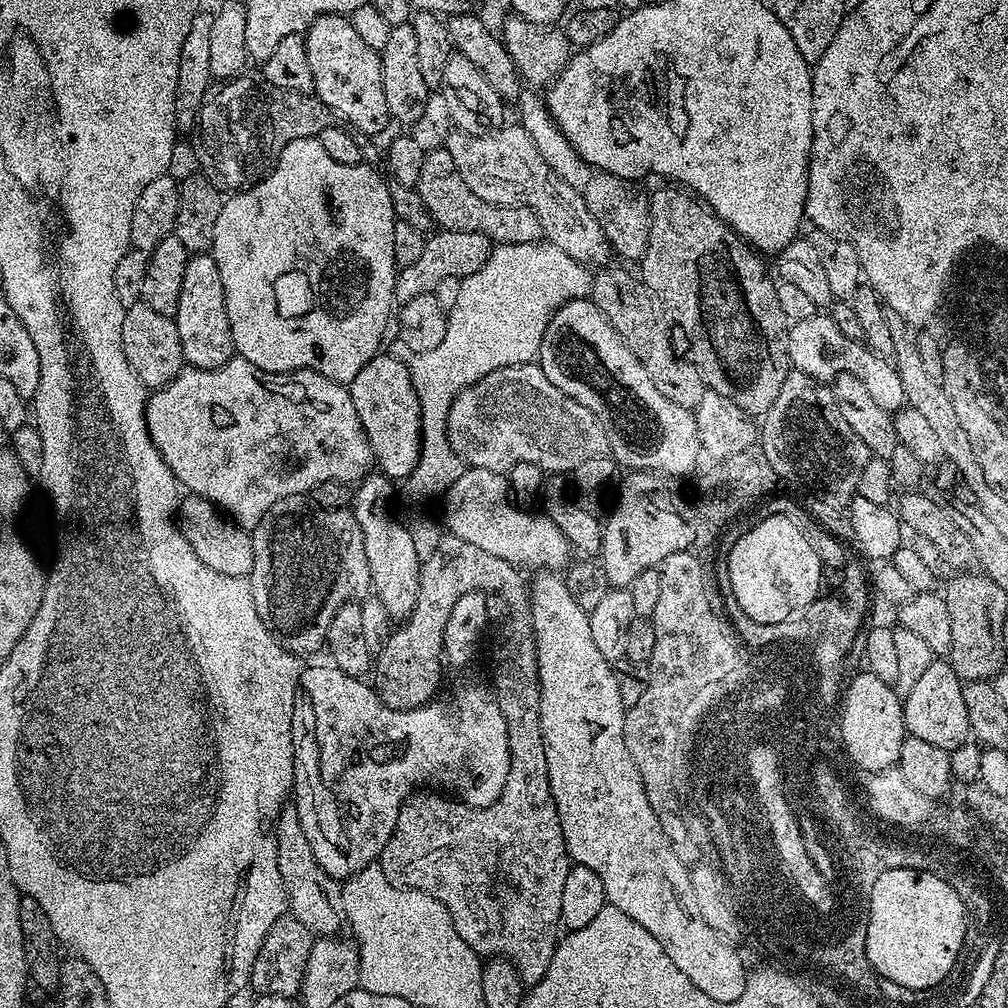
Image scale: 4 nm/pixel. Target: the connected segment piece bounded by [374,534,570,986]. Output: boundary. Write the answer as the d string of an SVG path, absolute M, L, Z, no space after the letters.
M451 534L441 535L438 547L434 549L434 554L430 554L430 558L426 558L421 563L420 577L418 578L418 602L414 602L414 610L408 615L408 619L390 633L386 646L375 657L374 677L376 676L376 680L374 679L374 687L380 697L380 701L399 712L405 712L411 708L421 708L423 704L427 704L429 700L433 699L438 692L436 683L440 680L440 664L442 668L444 654L444 631L446 630L446 622L450 618L450 610L454 610L454 604L458 602L458 598L462 598L462 594L482 592L488 600L491 627L493 629L496 627L496 645L492 648L492 680L490 679L490 684L495 691L498 706L502 710L502 718L506 718L506 738L510 742L508 773L506 774L506 786L502 790L502 794L494 803L485 808L471 808L469 804L461 804L459 799L445 798L440 794L413 795L411 799L400 807L398 822L394 826L394 834L390 838L390 842L386 842L378 863L382 874L386 874L386 878L394 886L413 888L419 892L430 894L430 898L440 900L442 906L446 906L446 910L454 922L454 930L458 930L458 938L462 938L462 942L466 942L466 946L473 948L481 958L503 958L512 961L512 965L518 970L520 981L526 986L531 986L539 982L546 974L548 964L554 958L554 950L562 939L562 925L560 922L562 918L562 889L566 883L570 857L566 850L566 842L560 825L558 800L550 790L548 759L546 758L546 746L544 745L542 722L540 721L540 683L538 682L536 639L534 638L534 626L532 625L532 597L529 585L526 580L524 584L524 580L520 576L523 576L521 569L517 568L516 565L506 562L494 554L486 554L486 550L481 550L479 546L474 546L471 542L465 542L463 538L458 538Z

